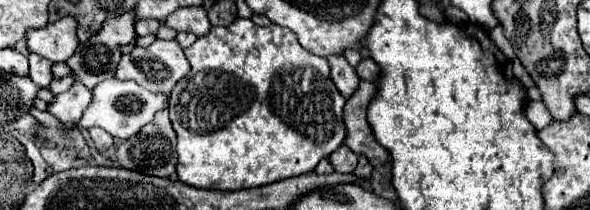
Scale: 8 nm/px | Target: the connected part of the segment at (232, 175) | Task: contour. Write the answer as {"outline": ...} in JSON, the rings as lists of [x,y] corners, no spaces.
{"outline":[[[236,18],[230,26],[224,26],[224,28],[222,26],[212,26],[208,36],[198,38],[184,52],[186,52],[186,58],[188,58],[192,70],[174,86],[174,90],[170,92],[170,102],[168,102],[170,120],[172,120],[174,132],[178,136],[176,174],[178,174],[180,182],[184,182],[188,186],[194,186],[194,188],[202,188],[202,190],[224,190],[224,192],[244,190],[244,188],[258,188],[258,186],[266,186],[266,184],[272,184],[272,182],[278,182],[278,180],[284,180],[284,178],[290,178],[290,176],[300,176],[300,174],[312,172],[322,158],[330,156],[338,146],[342,146],[342,142],[346,138],[346,126],[344,126],[344,120],[342,120],[342,108],[344,108],[346,100],[344,100],[344,96],[340,96],[338,88],[332,84],[328,60],[304,50],[300,46],[296,34],[290,32],[288,28],[282,28],[282,26],[276,26],[276,24],[256,26],[248,18]]]}

